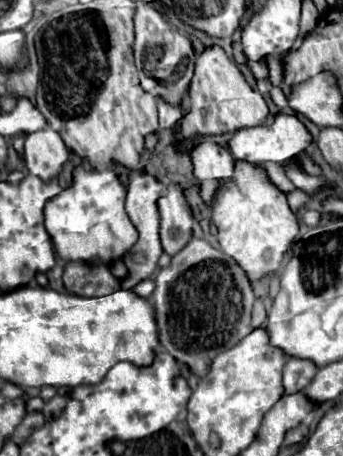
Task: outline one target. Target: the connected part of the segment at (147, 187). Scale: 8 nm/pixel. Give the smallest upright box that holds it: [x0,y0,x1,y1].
[122,173,164,289]

